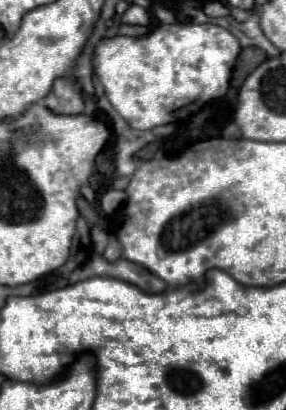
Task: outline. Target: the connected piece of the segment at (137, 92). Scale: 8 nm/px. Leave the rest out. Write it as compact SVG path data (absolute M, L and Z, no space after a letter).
M190 23L190 25L158 25L154 31L142 37L102 37L92 55L92 67L96 77L100 79L108 101L112 107L128 121L134 129L154 129L158 125L168 125L176 121L176 109L192 107L200 103L200 107L212 99L218 99L228 93L232 67L240 53L238 39L224 27L212 23Z

